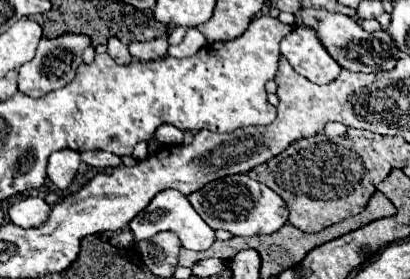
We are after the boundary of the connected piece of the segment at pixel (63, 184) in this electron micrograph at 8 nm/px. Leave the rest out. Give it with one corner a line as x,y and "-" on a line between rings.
59,149
59,151
51,153
51,157
49,157
47,175
49,175
49,179
51,179
61,191
65,191
65,189
71,185
75,173
77,173
79,163
81,163
79,151

